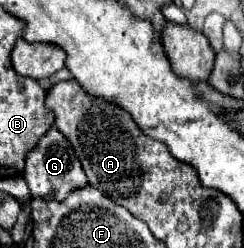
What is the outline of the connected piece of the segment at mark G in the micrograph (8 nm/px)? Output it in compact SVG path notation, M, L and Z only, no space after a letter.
M52 127L38 141L38 147L28 153L24 179L28 183L28 189L30 189L32 197L40 197L44 201L50 201L50 199L64 201L72 191L78 191L78 189L84 189L86 185L90 185L72 145L68 143L68 139L56 127Z

